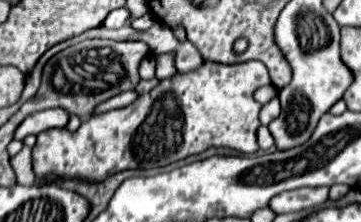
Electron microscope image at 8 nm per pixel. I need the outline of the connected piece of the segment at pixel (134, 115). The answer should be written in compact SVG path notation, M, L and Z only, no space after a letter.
M204 62L198 70L176 74L164 78L154 86L148 94L142 94L138 102L132 102L126 108L110 110L104 114L90 116L76 132L68 132L66 128L52 128L38 134L38 142L32 150L34 158L34 172L42 174L56 174L62 178L88 178L88 180L104 180L110 174L128 170L128 168L160 168L172 162L184 160L188 156L200 154L208 148L230 148L244 154L254 154L258 150L256 130L260 126L258 112L260 104L254 100L254 92L270 84L268 70L262 62L244 62L234 66Z

